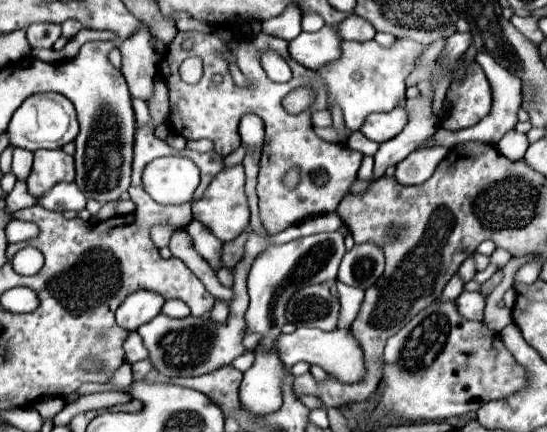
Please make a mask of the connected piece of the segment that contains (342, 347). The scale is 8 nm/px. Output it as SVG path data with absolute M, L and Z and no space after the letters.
M299 327L291 335L279 337L277 345L279 357L283 357L283 363L291 369L295 363L305 361L309 365L319 365L325 373L331 373L337 381L345 385L353 385L363 381L365 377L365 363L363 363L363 353L359 341L351 335L349 329L335 329L331 333L325 333L321 329L309 329L309 327Z

